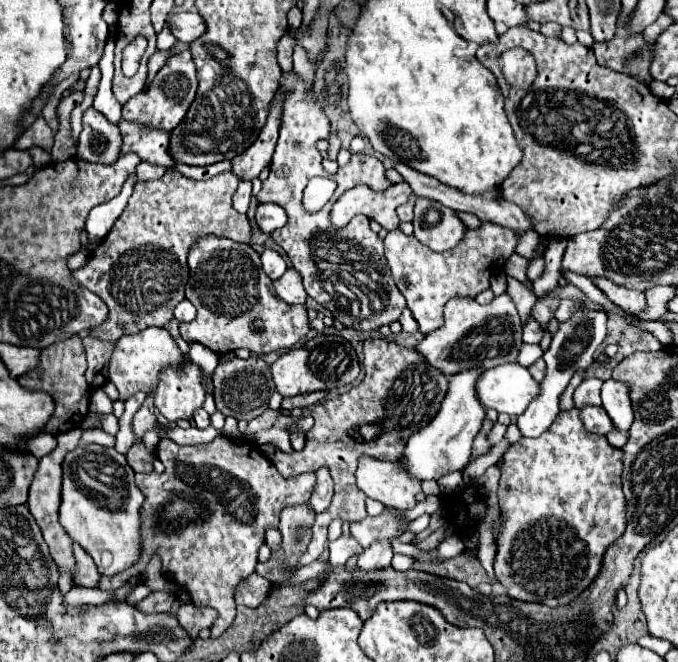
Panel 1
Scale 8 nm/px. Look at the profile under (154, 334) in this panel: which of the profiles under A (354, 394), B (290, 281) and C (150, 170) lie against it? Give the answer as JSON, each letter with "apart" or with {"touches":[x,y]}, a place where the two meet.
{"A":"apart","B":"apart","C":"apart"}

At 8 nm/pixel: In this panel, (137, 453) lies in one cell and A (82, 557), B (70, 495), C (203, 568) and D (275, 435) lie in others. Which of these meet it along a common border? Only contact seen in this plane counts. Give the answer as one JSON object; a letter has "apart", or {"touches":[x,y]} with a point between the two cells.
{"A":"apart","B":{"touches":[128,463]},"C":{"touches":[143,472]},"D":"apart"}

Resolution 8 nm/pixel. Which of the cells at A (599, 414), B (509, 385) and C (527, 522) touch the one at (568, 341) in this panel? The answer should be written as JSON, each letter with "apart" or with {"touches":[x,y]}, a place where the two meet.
{"A":"apart","B":{"touches":[531,401]},"C":{"touches":[545,429]}}

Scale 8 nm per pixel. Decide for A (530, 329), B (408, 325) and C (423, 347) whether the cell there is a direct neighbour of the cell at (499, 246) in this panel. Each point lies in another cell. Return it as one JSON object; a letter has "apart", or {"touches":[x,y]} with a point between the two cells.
{"A":"apart","B":{"touches":[413,317]},"C":{"touches":[443,311]}}

